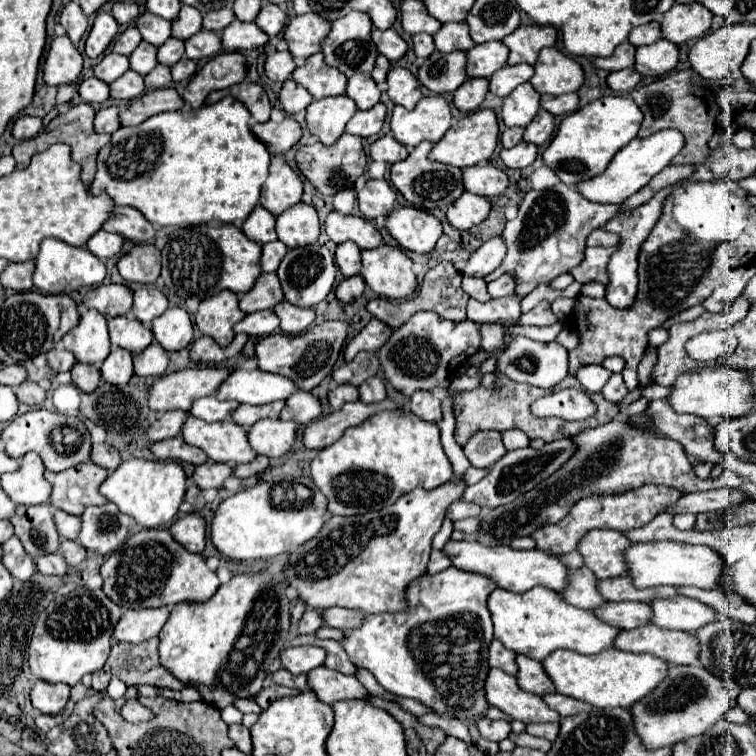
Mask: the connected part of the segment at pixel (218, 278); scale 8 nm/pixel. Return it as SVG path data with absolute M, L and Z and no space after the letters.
M198 224L178 228L168 236L162 250L162 278L166 288L180 296L204 300L222 290L236 294L250 292L260 276L260 246L248 240L234 224Z

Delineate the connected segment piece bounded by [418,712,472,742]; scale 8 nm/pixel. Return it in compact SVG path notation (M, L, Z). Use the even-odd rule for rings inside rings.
M424 714L424 716L418 716L424 724L430 724L430 726L438 726L442 728L444 732L456 736L456 738L462 738L464 742L472 742L470 738L470 732L468 732L468 726L462 724L460 720L456 718L448 718L448 716L438 716L438 714Z

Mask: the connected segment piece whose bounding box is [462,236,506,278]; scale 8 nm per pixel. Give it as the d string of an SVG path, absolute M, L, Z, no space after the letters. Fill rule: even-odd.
M500 236L484 242L466 262L466 268L462 270L462 274L468 276L488 276L492 270L496 270L502 264L502 258L506 256L506 244L502 242Z

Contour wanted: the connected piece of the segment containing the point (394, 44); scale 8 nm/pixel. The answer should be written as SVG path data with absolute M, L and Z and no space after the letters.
M372 28L372 40L376 42L376 48L382 56L386 56L390 62L398 62L404 58L408 44L390 28L390 30L378 30Z

